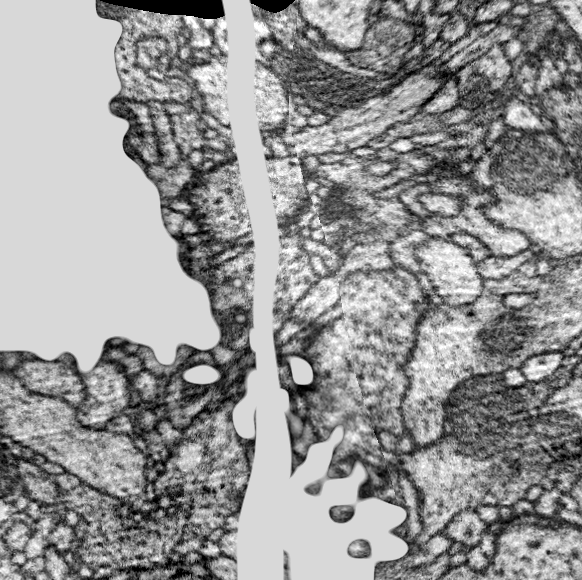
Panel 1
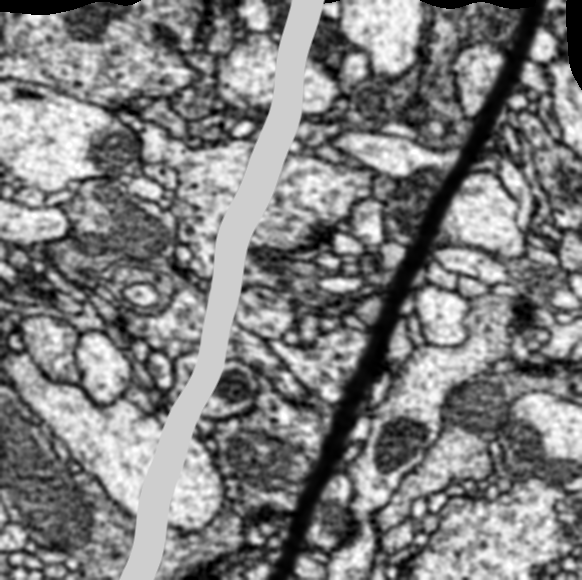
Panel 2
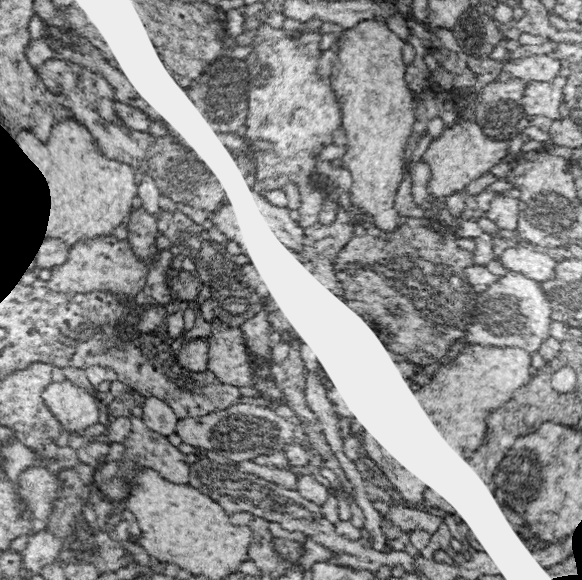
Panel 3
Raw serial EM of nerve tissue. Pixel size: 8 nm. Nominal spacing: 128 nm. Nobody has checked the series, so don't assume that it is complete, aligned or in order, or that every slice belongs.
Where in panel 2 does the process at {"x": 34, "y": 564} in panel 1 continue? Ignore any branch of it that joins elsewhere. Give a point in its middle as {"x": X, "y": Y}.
{"x": 59, "y": 572}

